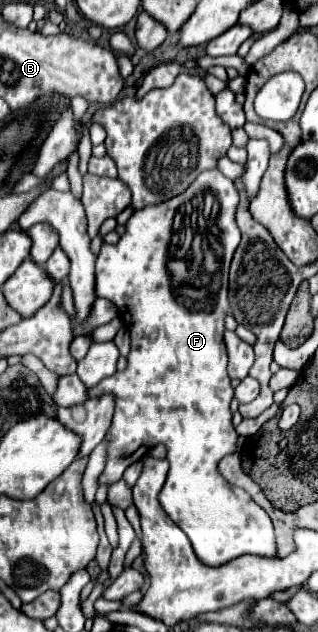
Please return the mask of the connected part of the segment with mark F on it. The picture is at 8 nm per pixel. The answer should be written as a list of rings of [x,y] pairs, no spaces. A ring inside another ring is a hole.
[[[219,169],[203,171],[185,193],[165,203],[133,211],[125,225],[125,235],[119,239],[117,245],[107,245],[103,241],[103,235],[99,233],[101,253],[95,263],[95,295],[105,297],[117,305],[119,315],[131,335],[131,353],[127,357],[129,367],[89,389],[89,397],[97,397],[103,393],[115,395],[115,415],[107,433],[107,439],[111,439],[109,457],[99,483],[119,481],[127,467],[146,454],[146,449],[159,443],[165,445],[171,469],[167,473],[165,487],[161,489],[159,503],[165,513],[185,531],[199,561],[209,567],[221,567],[229,559],[247,553],[275,557],[275,535],[269,515],[245,491],[229,485],[217,471],[221,459],[238,449],[237,431],[231,423],[233,413],[229,409],[233,387],[227,375],[227,349],[223,343],[225,315],[229,313],[227,273],[231,257],[241,239],[239,227],[235,223],[237,203],[237,189],[225,175],[221,175]],[[179,209],[191,213],[185,225],[191,223],[195,225],[195,229],[189,231],[189,235],[193,237],[191,245],[179,257],[181,269],[173,269],[175,253],[171,255],[169,251],[175,233],[173,223]]]

